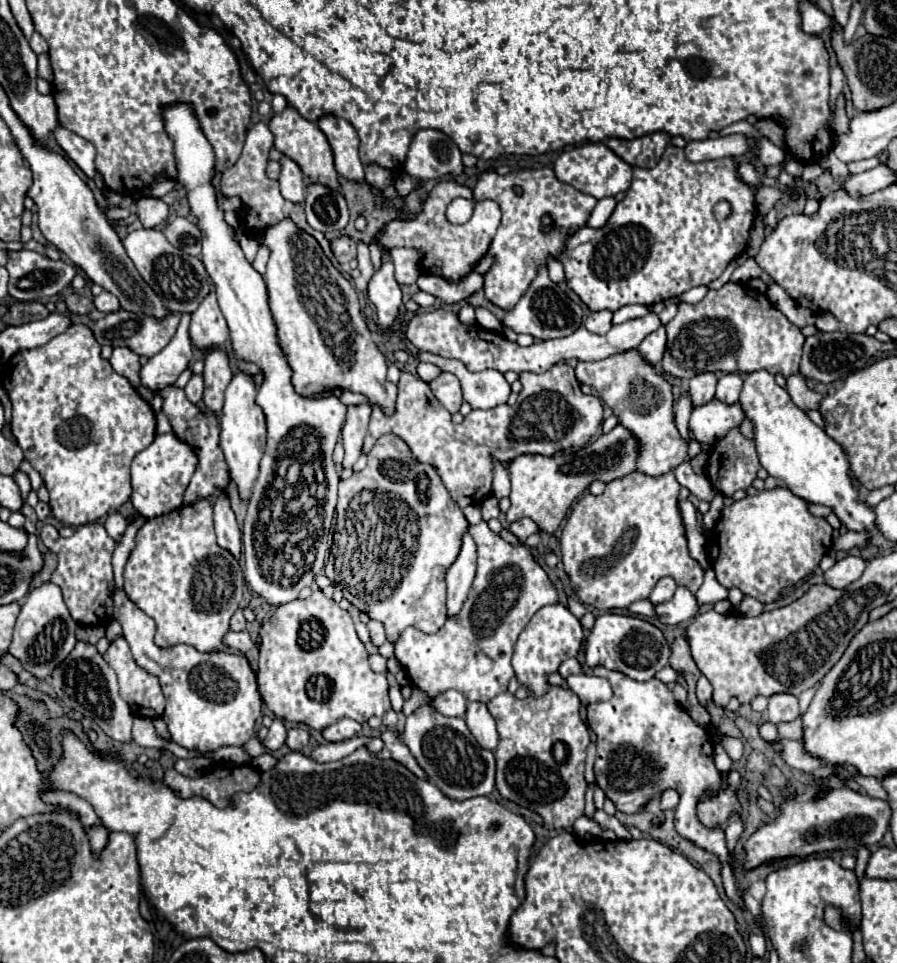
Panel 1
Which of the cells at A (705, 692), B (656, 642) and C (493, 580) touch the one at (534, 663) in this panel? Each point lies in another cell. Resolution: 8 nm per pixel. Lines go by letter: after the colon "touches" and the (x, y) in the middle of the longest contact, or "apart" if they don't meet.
A: apart
B: touches (584, 642)
C: touches (521, 631)

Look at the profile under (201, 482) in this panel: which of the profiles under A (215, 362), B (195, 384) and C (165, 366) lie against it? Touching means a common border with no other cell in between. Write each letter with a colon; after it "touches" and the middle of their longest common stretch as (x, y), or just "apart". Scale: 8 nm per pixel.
A: touches (209, 410)
B: touches (187, 398)
C: touches (164, 386)

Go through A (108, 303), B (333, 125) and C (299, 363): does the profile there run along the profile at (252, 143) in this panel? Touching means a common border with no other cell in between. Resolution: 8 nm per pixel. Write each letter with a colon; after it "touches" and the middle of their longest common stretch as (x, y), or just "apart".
A: apart
B: apart
C: touches (268, 226)

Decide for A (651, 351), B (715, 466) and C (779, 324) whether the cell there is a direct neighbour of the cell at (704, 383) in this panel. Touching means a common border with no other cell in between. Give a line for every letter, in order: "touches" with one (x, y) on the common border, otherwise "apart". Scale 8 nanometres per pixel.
A: apart
B: apart
C: touches (703, 372)

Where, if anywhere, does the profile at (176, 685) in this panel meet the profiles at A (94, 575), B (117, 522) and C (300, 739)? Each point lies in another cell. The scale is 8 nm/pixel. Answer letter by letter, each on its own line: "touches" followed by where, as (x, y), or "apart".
A: touches (112, 568)
B: touches (122, 536)
C: apart

